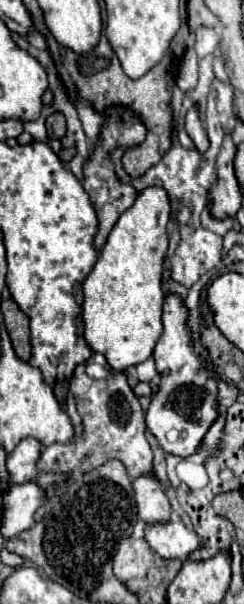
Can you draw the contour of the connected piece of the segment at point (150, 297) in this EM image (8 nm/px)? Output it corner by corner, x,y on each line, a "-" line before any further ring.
146,188
138,194
132,208
128,208
112,228
106,246
100,252
98,262
92,272
82,282
82,320
84,320
84,340
92,352
106,356
108,366
114,372
124,372
128,366
136,366
152,356
154,346
162,334
162,270
164,256
168,250
166,224
170,220
170,200
164,188

